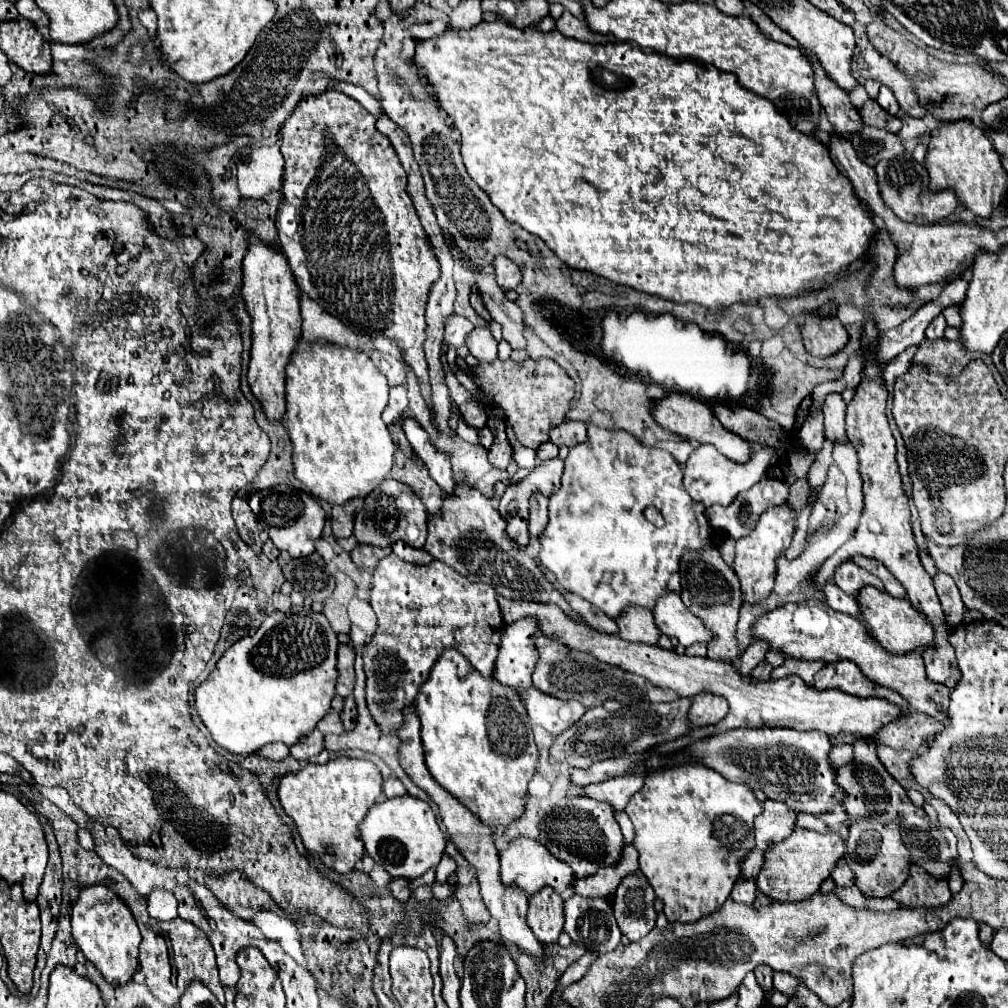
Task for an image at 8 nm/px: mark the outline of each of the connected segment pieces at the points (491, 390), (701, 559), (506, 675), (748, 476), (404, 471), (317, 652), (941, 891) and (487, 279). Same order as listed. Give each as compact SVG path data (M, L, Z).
M495 360L491 364L481 364L473 374L483 400L505 410L505 420L511 422L515 438L529 448L537 448L541 442L549 440L549 428L565 420L575 396L575 382L553 360L527 360L523 364Z
M707 546L705 550L687 550L681 556L681 600L691 614L701 618L701 622L713 630L713 642L707 642L707 656L735 664L741 656L735 638L739 608L743 602L741 586L737 582L737 574L723 562L715 546Z
M521 618L503 628L499 656L495 662L495 678L515 692L531 686L531 674L537 662L535 636L537 622L533 622L533 618Z
M701 445L695 454L689 456L687 464L685 464L685 480L683 486L689 492L689 496L703 504L703 506L711 506L711 504L721 504L721 506L729 506L729 502L733 502L733 498L739 492L749 490L751 486L755 486L767 472L773 456L775 456L775 448L761 448L759 452L751 452L749 462L733 462L729 458L725 458L713 445Z
M403 432L397 434L399 438L399 444L401 448L397 448L397 454L395 454L395 466L391 468L391 478L395 478L397 482L405 482L411 490L417 492L417 496L423 500L423 504L427 506L429 514L437 514L441 512L441 500L443 500L443 490L437 486L437 482L429 476L427 468L413 460L411 458L411 452L413 448L409 446L409 442L405 440Z
M293 606L291 612L283 614L283 612L273 612L271 616L267 616L263 620L263 624L257 628L257 632L253 636L245 636L241 640L237 640L221 658L219 662L215 664L215 670L209 674L209 678L197 686L195 690L195 708L197 708L197 714L199 718L203 720L203 724L207 726L207 730L211 730L211 736L213 740L217 742L217 746L225 748L227 752L231 754L237 754L237 756L249 756L257 750L261 750L265 744L269 742L283 742L287 746L293 746L305 732L313 730L315 724L323 718L323 714L329 710L331 706L331 698L335 696L335 678L337 678L337 670L335 670L335 654L337 654L337 634L331 630L327 618L319 612L313 612L311 608L305 608L305 606Z
M913 864L907 882L891 896L895 902L907 908L917 906L943 906L951 900L951 890L947 878L937 878L925 868Z
M475 272L479 292L483 296L483 304L489 310L491 318L503 326L503 338L511 344L513 350L525 350L527 340L523 336L523 312L521 308L505 296L505 290L497 286L493 274Z

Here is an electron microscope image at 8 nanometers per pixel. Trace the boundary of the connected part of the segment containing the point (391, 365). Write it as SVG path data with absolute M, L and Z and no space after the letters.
M373 352L371 360L377 366L377 370L387 378L389 386L397 386L397 384L405 382L405 368L403 368L399 358L395 358L395 356L383 356L381 352Z

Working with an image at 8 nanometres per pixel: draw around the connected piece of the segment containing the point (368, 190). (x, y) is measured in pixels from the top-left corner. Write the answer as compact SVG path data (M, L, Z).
M325 90L325 94L317 94L317 96L307 96L303 102L297 104L295 112L285 120L283 124L283 136L281 136L281 152L285 158L285 182L283 182L283 202L277 210L277 232L279 232L279 244L281 250L285 252L289 266L297 278L297 284L301 286L301 290L315 300L317 304L321 304L331 316L335 316L337 320L341 320L345 326L357 330L357 332L381 332L383 336L395 340L399 344L399 348L405 350L405 360L407 364L413 368L413 372L419 378L419 386L421 386L421 394L427 400L427 404L431 404L429 400L429 374L427 374L427 362L425 362L425 354L423 354L423 342L425 342L425 306L427 306L427 298L429 298L429 288L431 284L439 278L439 262L433 254L433 246L427 240L427 234L417 218L417 212L413 208L411 198L407 196L407 172L403 170L395 148L391 146L389 138L385 134L381 134L375 128L375 116L369 114L359 102L351 100L349 96L345 96L343 92L337 90Z

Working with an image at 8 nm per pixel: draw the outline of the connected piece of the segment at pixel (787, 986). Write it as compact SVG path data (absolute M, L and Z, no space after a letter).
M773 972L773 986L783 992L785 996L791 996L795 992L795 986L797 986L797 978L789 976L789 974L777 974Z

